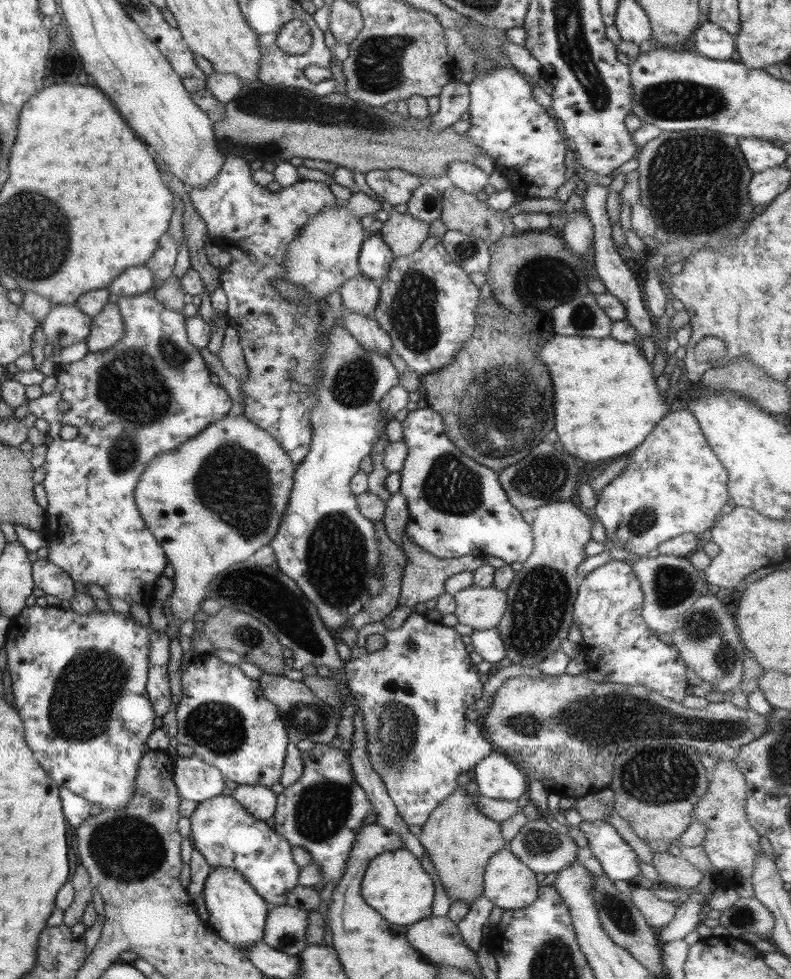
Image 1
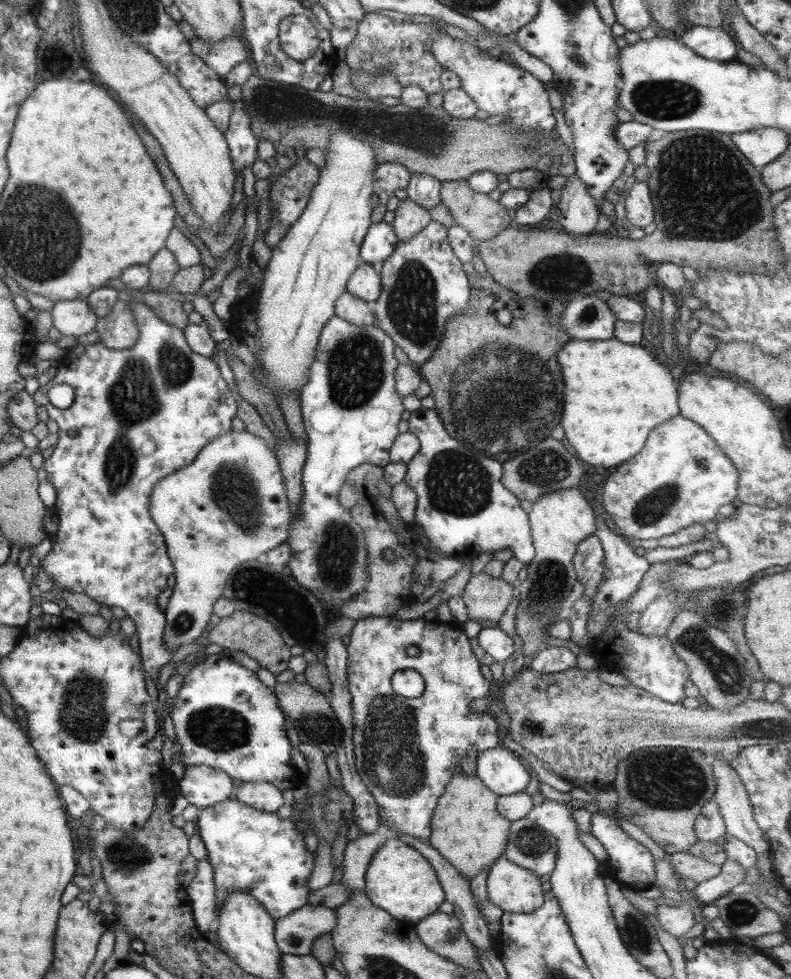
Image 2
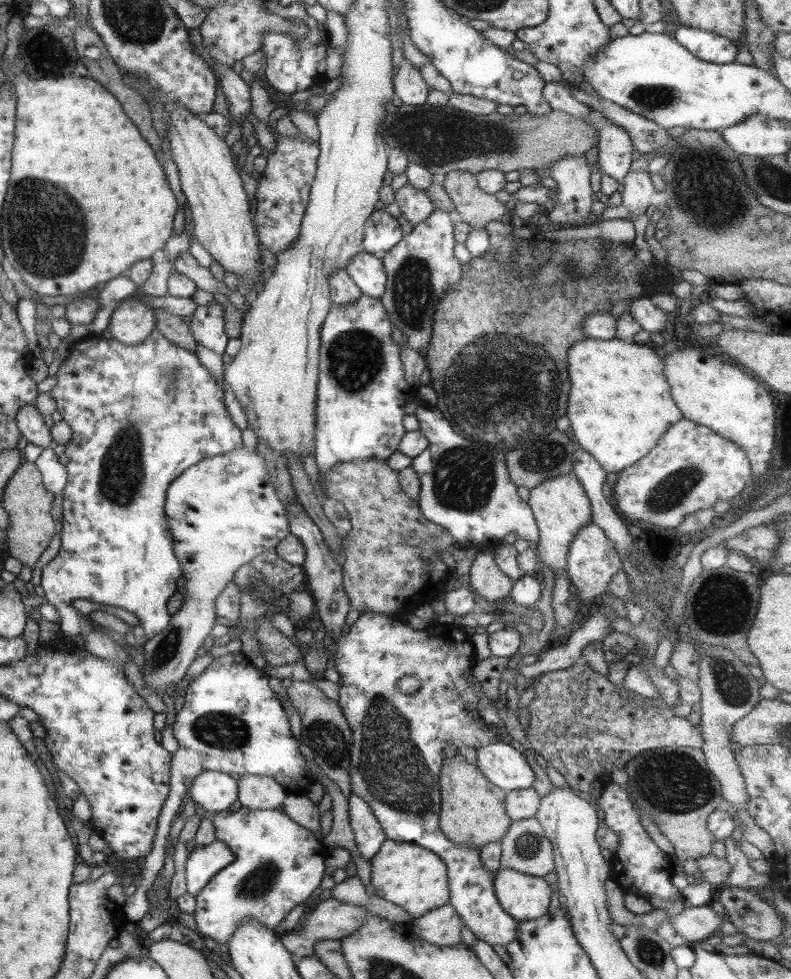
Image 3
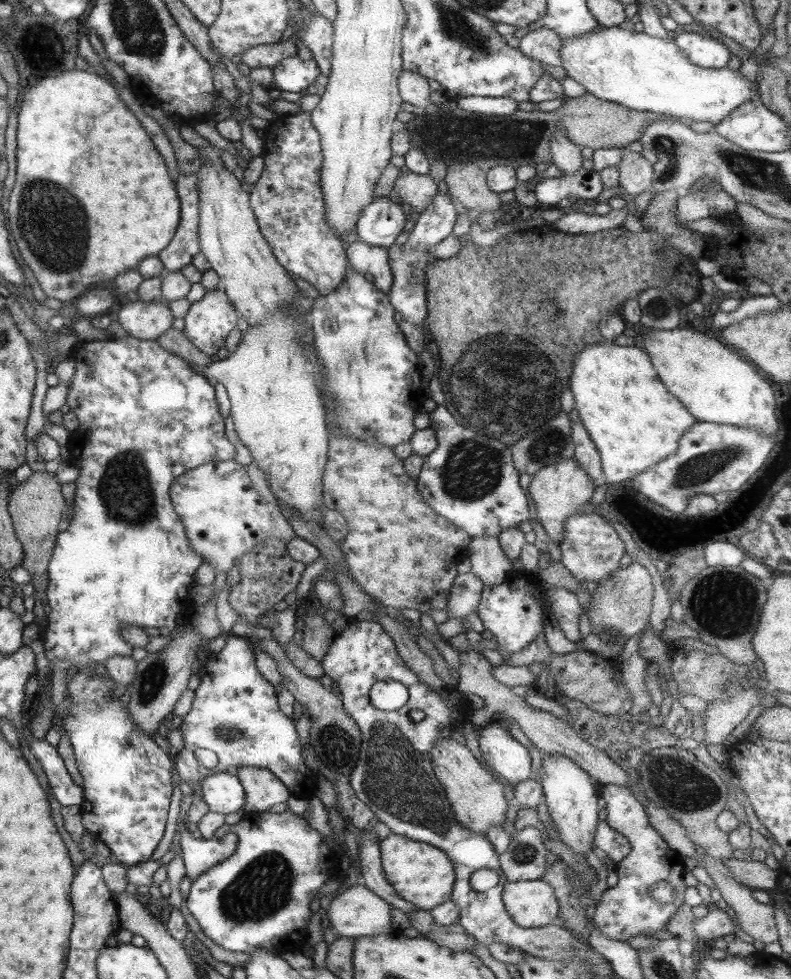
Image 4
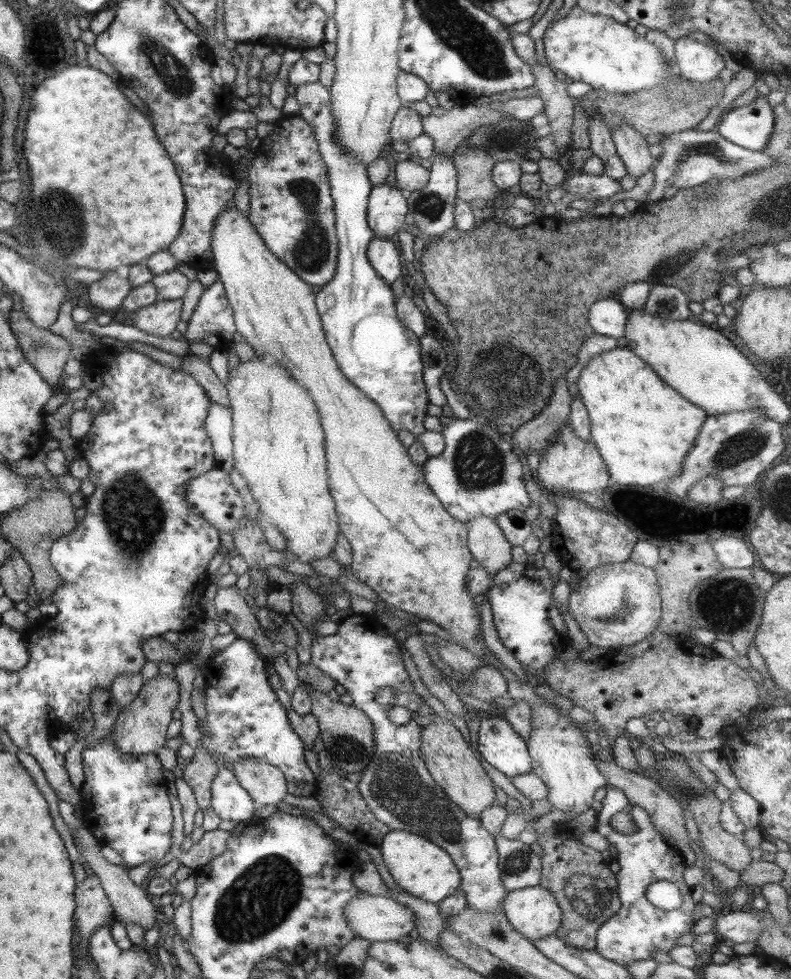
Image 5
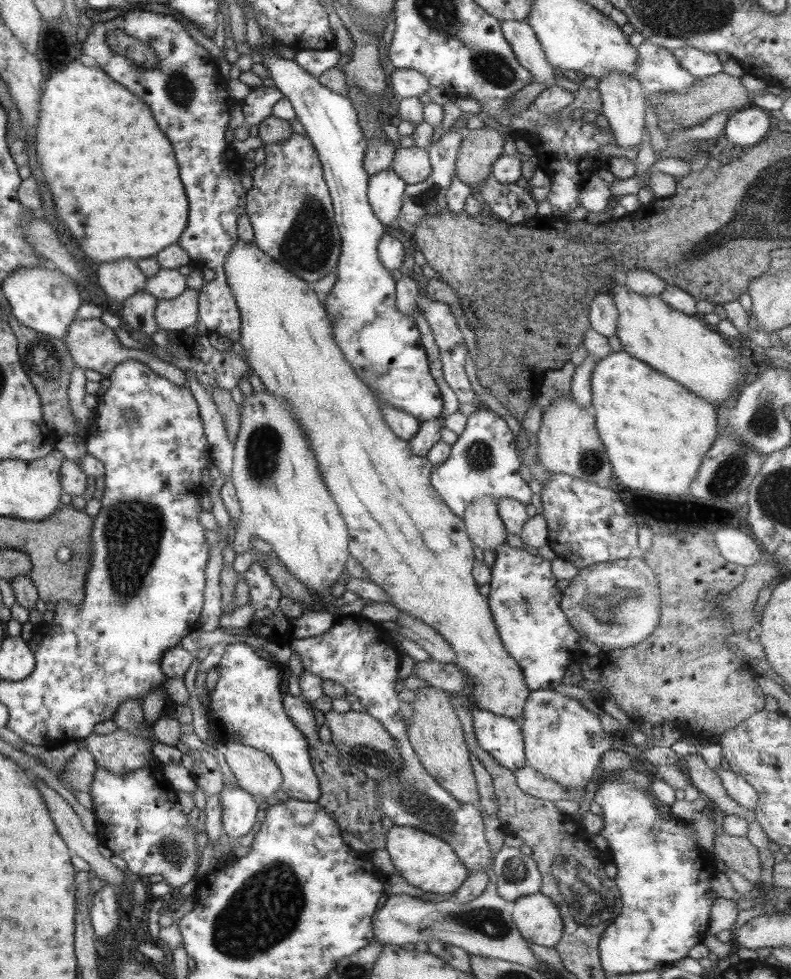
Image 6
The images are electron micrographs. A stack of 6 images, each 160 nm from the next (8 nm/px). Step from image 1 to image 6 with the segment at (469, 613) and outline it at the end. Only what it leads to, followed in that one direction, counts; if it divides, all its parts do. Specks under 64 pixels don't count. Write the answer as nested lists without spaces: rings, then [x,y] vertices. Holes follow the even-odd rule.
[[[482,496],[470,502],[460,516],[468,539],[479,550],[491,550],[505,542],[506,530],[496,511],[496,504]]]

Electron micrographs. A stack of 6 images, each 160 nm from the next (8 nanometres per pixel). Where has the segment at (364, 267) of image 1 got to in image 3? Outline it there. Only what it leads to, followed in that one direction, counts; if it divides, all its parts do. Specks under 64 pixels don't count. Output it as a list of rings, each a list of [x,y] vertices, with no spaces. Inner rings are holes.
[[[376,208],[366,220],[361,250],[381,259],[399,243],[403,235],[397,221],[383,209]]]

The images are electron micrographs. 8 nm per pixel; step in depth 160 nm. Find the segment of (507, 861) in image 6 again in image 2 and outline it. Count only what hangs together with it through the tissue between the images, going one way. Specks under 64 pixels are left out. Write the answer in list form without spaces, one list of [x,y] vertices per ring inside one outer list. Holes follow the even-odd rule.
[[[525,818],[510,821],[506,849],[502,852],[513,864],[535,877],[550,875],[555,866],[558,846],[556,838]]]

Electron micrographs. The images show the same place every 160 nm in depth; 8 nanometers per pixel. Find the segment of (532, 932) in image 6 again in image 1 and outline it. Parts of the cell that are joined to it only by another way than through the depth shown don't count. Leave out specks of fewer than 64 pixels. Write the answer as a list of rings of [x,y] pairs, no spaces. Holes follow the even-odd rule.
[[[507,847],[496,850],[487,861],[482,885],[482,896],[503,910],[530,905],[535,900],[539,887],[535,873]]]

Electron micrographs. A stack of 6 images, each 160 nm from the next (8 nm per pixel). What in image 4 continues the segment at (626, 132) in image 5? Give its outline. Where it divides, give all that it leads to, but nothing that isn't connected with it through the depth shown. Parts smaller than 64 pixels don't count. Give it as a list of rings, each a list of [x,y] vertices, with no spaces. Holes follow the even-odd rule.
[[[625,151],[616,168],[618,186],[631,197],[647,193],[651,189],[654,170],[652,164],[639,153]]]

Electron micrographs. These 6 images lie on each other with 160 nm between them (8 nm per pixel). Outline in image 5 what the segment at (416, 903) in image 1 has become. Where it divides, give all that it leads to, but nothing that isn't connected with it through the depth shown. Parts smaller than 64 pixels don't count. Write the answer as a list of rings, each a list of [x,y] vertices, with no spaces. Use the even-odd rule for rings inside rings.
[[[403,830],[389,831],[379,846],[382,860],[393,882],[406,893],[438,904],[460,888],[460,877],[449,855],[430,840]]]

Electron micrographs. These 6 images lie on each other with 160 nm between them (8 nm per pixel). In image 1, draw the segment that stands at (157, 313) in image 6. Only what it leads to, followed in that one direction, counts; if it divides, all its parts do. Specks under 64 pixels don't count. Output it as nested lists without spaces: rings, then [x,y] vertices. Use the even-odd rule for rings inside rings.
[[[105,303],[90,319],[90,331],[85,340],[88,352],[109,348],[123,336],[122,318],[116,303]]]

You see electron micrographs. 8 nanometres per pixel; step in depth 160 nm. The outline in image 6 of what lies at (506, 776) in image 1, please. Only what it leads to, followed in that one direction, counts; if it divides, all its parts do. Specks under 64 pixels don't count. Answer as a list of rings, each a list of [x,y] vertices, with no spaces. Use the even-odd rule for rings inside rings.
[[[475,706],[471,707],[471,711],[473,734],[477,744],[512,773],[525,766],[526,758],[520,723]]]

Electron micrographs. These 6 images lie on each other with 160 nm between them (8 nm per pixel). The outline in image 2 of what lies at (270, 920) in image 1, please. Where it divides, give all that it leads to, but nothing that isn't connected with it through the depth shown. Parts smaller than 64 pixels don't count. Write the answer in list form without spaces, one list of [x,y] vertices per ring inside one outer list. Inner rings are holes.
[[[305,904],[274,921],[278,951],[293,956],[309,955],[317,936],[329,933],[335,924],[332,908]]]

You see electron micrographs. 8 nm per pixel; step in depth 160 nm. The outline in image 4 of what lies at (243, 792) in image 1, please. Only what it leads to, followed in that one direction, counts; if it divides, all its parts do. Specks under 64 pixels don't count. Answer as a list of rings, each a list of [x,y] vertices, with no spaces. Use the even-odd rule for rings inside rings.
[[[239,767],[233,771],[244,790],[242,810],[268,811],[273,804],[285,802],[291,793],[265,768]]]

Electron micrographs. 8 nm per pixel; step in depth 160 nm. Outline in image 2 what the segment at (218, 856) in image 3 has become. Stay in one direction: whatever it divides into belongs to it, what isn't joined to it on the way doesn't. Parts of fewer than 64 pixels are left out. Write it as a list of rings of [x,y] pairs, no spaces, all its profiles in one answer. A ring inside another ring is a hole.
[[[204,858],[195,867],[195,876],[185,888],[191,903],[192,919],[200,933],[214,928],[216,920],[216,888],[213,882],[213,869]]]

